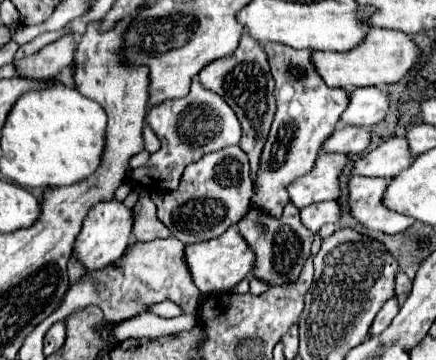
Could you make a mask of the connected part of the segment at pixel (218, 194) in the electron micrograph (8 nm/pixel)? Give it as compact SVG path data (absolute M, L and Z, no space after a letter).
M228 146L192 162L184 170L178 190L152 194L152 200L158 206L160 222L170 228L172 236L184 244L196 244L218 238L230 226L238 224L240 218L244 218L244 212L248 212L250 196L252 180L248 156L240 150L240 146Z

